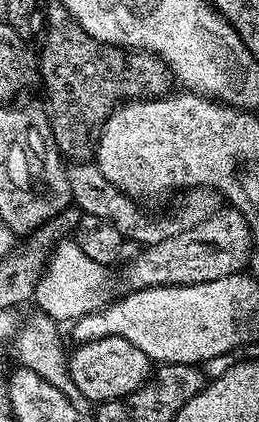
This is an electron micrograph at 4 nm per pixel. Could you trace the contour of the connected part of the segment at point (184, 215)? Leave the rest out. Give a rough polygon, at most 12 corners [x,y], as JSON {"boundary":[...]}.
{"boundary":[[97,163],[67,171],[82,213],[139,247],[160,244],[218,210],[216,190],[192,188],[171,214],[145,214]]}

